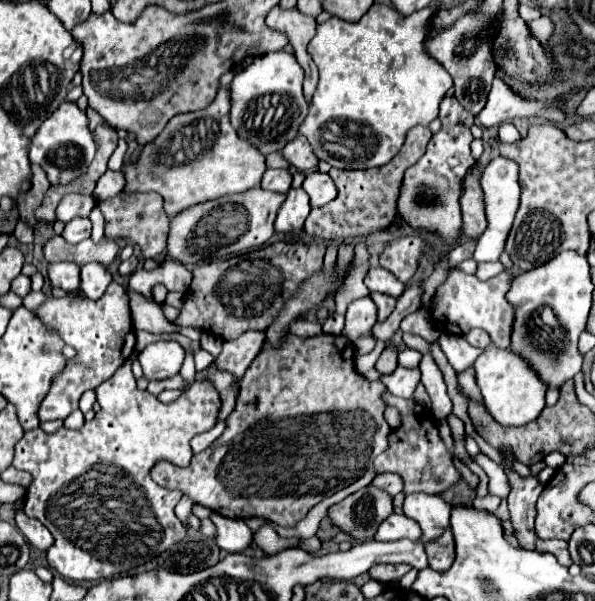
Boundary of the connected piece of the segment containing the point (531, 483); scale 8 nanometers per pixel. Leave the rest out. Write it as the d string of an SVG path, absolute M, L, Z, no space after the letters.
M500 450L504 460L504 472L508 476L510 484L510 496L508 496L508 508L512 516L512 524L516 530L516 538L522 548L526 550L540 550L540 552L552 552L562 566L570 566L570 554L566 544L544 544L534 534L534 518L536 518L536 502L542 492L542 484L536 480L536 476L520 476L514 470L514 456L510 450Z

